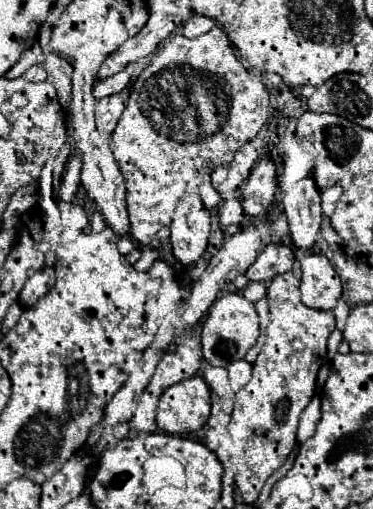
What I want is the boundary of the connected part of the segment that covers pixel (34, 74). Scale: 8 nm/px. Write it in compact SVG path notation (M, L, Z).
M35 64L35 66L31 66L31 68L27 70L25 78L31 80L31 82L43 82L43 80L49 78L49 74L47 74L47 70L45 70L41 64Z

